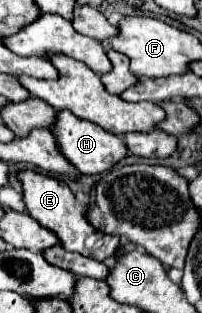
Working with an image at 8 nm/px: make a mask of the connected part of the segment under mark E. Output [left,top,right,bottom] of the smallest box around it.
[18,170,120,262]

